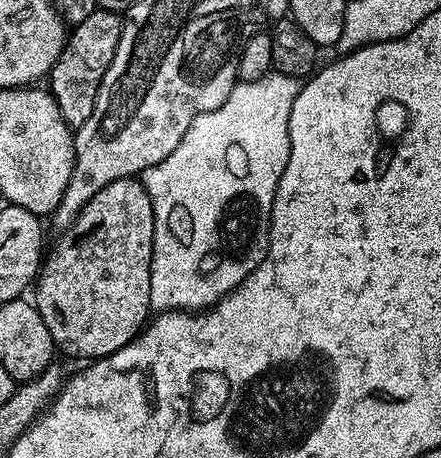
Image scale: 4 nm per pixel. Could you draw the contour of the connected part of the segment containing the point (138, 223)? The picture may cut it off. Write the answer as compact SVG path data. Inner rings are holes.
M137 177L111 181L111 185L99 189L99 193L95 193L95 197L91 197L91 201L87 201L87 205L83 205L83 209L73 218L73 222L64 228L60 234L57 244L50 251L48 248L40 272L35 280L35 292L37 291L35 306L37 312L39 317L43 317L43 325L47 325L47 333L51 333L54 348L60 354L62 351L63 354L70 355L73 359L85 359L81 361L102 359L119 349L123 349L130 341L137 338L151 315L149 302L151 301L151 257L153 256L153 206L144 182Z

